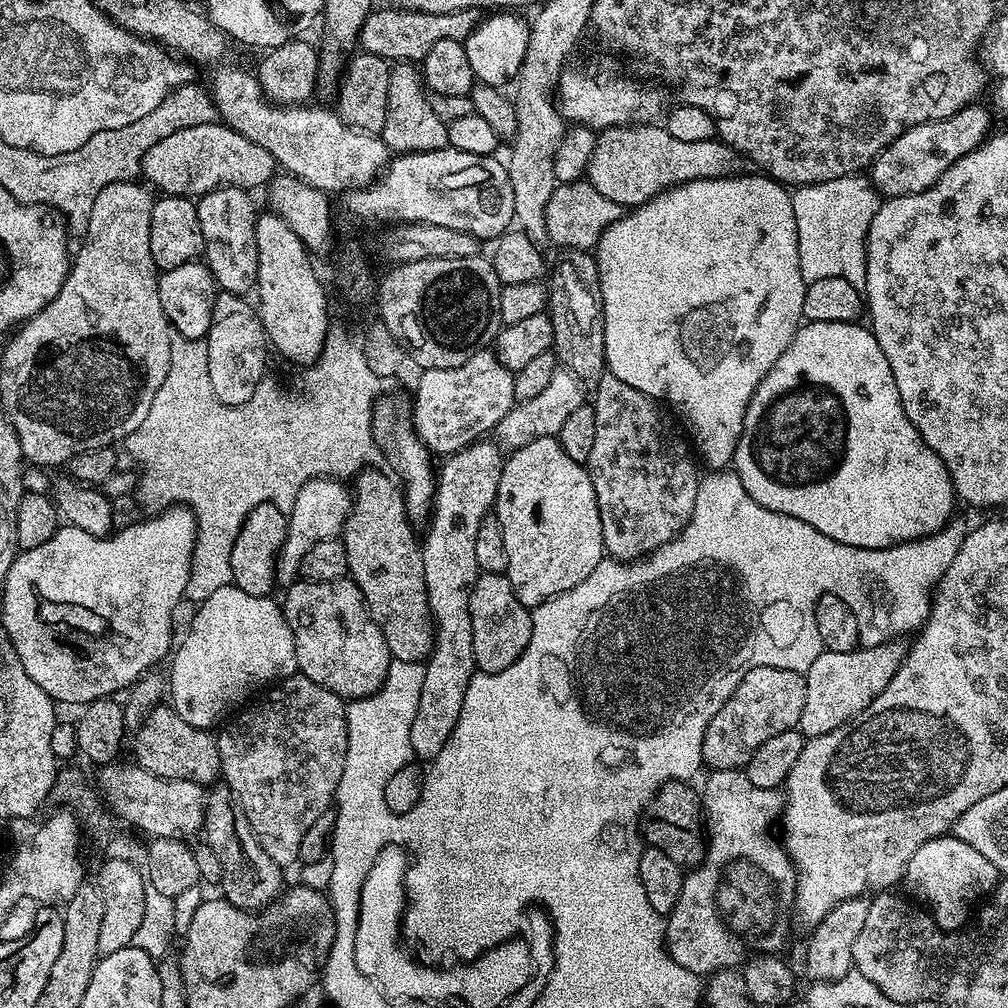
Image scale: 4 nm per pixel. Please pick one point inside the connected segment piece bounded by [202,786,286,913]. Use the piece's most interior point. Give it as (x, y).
(251, 880)

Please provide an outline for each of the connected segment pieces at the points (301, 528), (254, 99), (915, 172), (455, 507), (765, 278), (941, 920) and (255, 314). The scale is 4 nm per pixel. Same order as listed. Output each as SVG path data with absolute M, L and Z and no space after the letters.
M331 476L314 478L306 482L302 490L298 490L298 498L294 498L292 511L287 513L286 538L276 562L276 583L281 589L287 590L296 583L300 576L300 563L302 558L306 558L310 546L315 546L326 538L337 538L343 533L348 511L352 508L352 498L349 485L347 488L344 482Z
M240 64L218 65L212 72L210 91L219 119L223 123L238 134L242 134L242 138L250 138L250 142L258 142L258 146L266 146L266 150L270 150L277 165L287 175L297 176L302 183L318 189L319 192L344 194L353 188L367 188L387 169L390 163L390 151L379 135L349 128L339 111L333 109L331 112L328 108L284 107L281 104L272 103L259 84L257 73L252 70L247 72Z
M969 106L958 110L958 114L950 118L922 122L894 138L894 142L890 142L886 150L878 153L870 165L872 187L881 197L891 198L909 196L911 192L921 192L934 186L934 182L938 182L938 178L942 178L942 174L946 174L946 170L950 170L950 166L958 162L958 158L973 152L993 131L993 113L987 107L986 109L976 107Z
M481 438L474 444L467 444L461 452L452 453L441 463L444 465L441 468L439 465L438 468L436 497L432 500L432 514L426 524L428 533L425 536L423 533L420 550L424 559L428 605L430 606L432 623L436 626L436 645L432 648L432 652L424 664L425 678L418 699L417 714L410 725L410 744L413 746L413 757L424 762L431 762L454 734L458 714L462 714L462 701L466 698L466 686L470 686L470 678L475 676L478 671L474 662L474 633L470 630L468 590L481 573L478 558L474 558L474 545L478 539L478 526L493 511L505 459L505 453L499 443L488 438Z
M733 174L709 180L692 180L688 184L677 184L674 188L659 192L653 200L625 211L619 220L605 230L594 249L594 269L596 268L597 274L600 275L598 295L604 318L604 363L607 371L614 378L622 378L626 386L642 390L642 394L652 397L657 402L668 400L667 407L677 417L684 416L683 427L686 432L688 427L687 435L699 459L704 459L709 464L707 467L712 470L724 470L732 464L736 443L742 432L746 406L758 382L762 382L770 366L774 366L774 362L782 358L786 346L790 346L804 320L802 298L806 285L798 258L798 222L794 222L792 192L767 174L744 175Z
M945 834L926 842L926 846L921 846L914 858L910 858L904 871L902 888L940 929L958 932L969 923L974 909L1001 879L1002 873L994 866L994 862L990 862L990 858L978 854L974 846L966 846L966 842L962 842L955 834Z
M220 292L214 302L214 314L210 322L210 330L206 337L208 345L208 361L210 362L210 386L218 398L218 402L230 406L242 406L254 398L254 390L266 379L264 367L268 364L270 341L264 333L264 324L260 320L260 313L255 307L247 304L244 296L235 296L229 292Z

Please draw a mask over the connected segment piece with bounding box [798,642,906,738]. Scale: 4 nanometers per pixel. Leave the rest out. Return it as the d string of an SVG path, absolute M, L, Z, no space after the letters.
M900 642L890 644L873 643L871 647L861 646L852 652L829 652L824 650L821 651L818 658L814 658L814 666L810 666L804 676L806 706L802 706L802 718L798 725L805 737L811 738L822 734L830 734L830 730L850 722L862 710L866 710L866 706L870 706L870 702L874 702L874 698L878 698L878 694L882 694L882 690L886 690L886 686L890 686L890 678L894 678L898 666L904 661L905 645L900 645Z

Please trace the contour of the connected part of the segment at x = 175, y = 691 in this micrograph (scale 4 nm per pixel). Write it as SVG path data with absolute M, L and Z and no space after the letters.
M231 583L222 586L222 590L214 590L214 594L210 594L210 598L206 598L195 609L188 633L181 640L179 637L171 653L172 673L169 671L166 676L170 707L183 720L190 722L190 726L215 729L225 717L235 713L245 701L255 697L265 686L285 680L287 676L297 675L294 634L286 622L283 607L274 601L272 596L246 594L246 590Z

